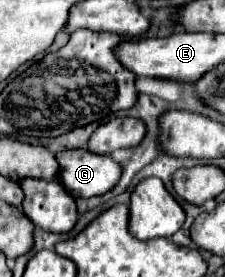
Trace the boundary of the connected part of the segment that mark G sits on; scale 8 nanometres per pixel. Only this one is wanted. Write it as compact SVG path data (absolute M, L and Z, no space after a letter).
M66 149L66 151L60 151L56 153L56 159L58 159L58 165L60 165L60 171L58 171L58 181L64 185L64 189L74 195L74 197L92 197L92 195L102 195L106 191L110 191L118 179L120 179L120 165L114 163L110 157L106 155L96 155L96 153L90 153L88 149Z

